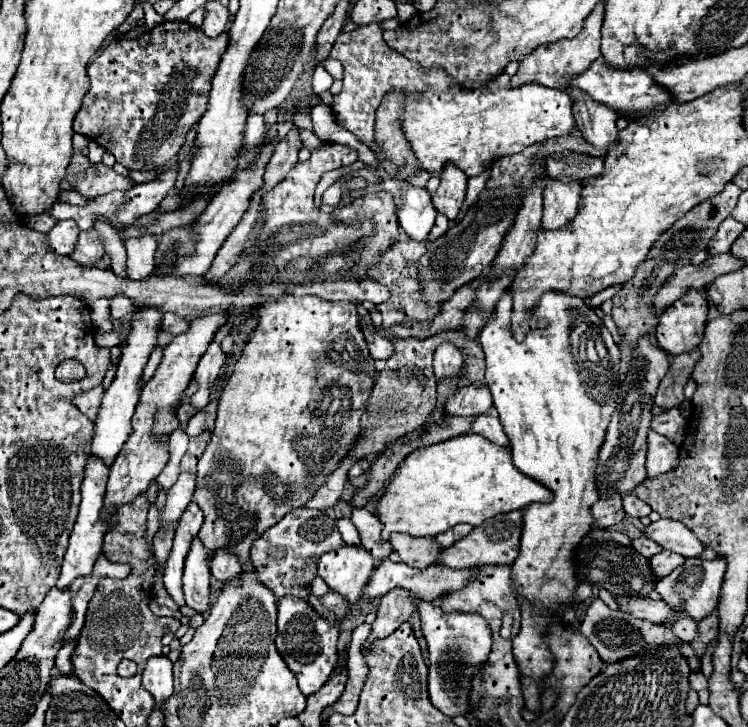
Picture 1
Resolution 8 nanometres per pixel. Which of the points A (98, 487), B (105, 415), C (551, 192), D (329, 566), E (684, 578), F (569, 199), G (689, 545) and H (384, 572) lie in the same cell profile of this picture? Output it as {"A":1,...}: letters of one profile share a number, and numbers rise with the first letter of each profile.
{"A":1,"B":2,"C":3,"D":4,"E":5,"F":3,"G":6,"H":7}

